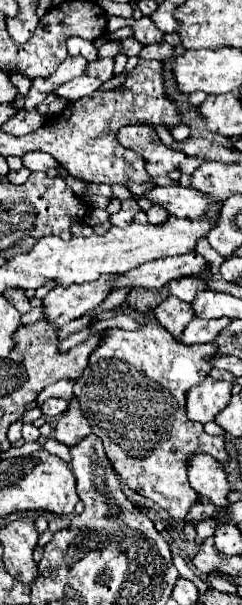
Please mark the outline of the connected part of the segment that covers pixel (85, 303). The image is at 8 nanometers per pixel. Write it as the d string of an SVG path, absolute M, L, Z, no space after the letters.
M104 274L92 284L56 286L44 298L44 316L54 326L64 326L70 320L80 318L88 310L98 308L106 296L114 290L116 274Z

